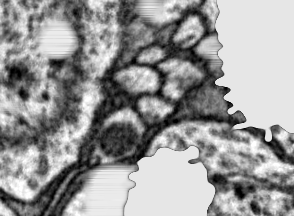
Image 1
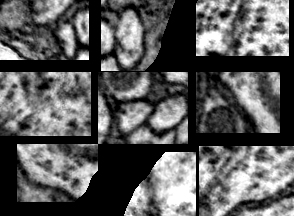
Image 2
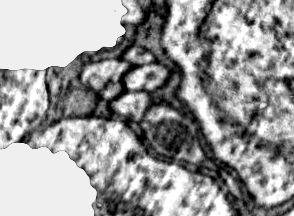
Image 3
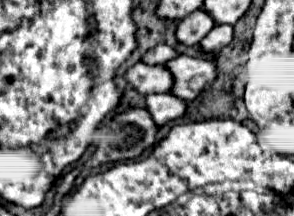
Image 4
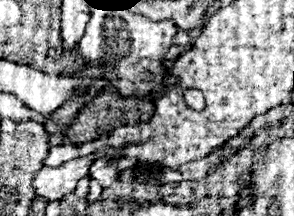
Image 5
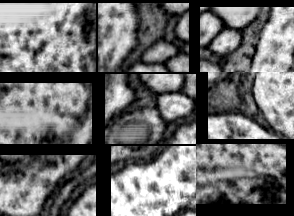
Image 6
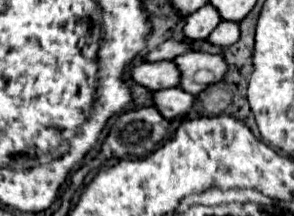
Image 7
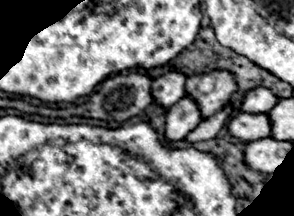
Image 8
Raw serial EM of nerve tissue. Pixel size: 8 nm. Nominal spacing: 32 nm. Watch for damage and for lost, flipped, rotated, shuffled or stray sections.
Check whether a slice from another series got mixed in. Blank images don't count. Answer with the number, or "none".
5

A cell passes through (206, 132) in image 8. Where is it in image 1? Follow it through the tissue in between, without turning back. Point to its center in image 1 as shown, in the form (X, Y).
(151, 53)

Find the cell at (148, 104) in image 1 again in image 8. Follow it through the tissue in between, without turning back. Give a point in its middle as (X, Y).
(167, 89)

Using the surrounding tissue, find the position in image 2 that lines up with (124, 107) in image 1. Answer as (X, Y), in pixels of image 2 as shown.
(150, 89)

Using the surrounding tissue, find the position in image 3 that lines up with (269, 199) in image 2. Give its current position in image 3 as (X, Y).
(30, 137)

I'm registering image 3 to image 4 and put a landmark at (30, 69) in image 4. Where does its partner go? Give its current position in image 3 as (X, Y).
(263, 70)

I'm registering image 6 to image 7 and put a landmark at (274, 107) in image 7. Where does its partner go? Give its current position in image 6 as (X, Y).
(282, 105)

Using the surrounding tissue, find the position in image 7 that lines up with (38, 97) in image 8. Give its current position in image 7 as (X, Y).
(86, 195)

